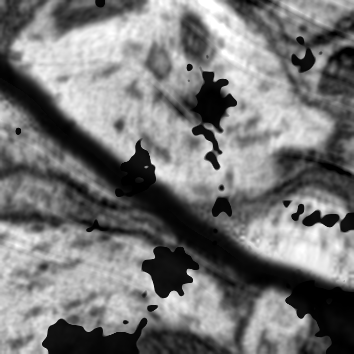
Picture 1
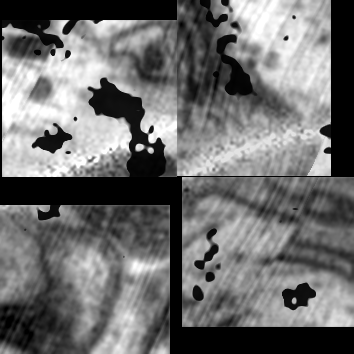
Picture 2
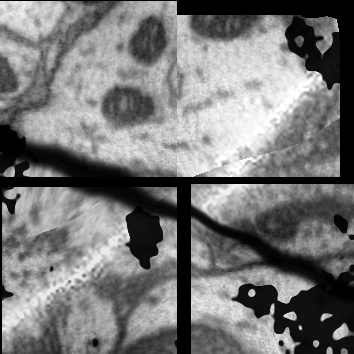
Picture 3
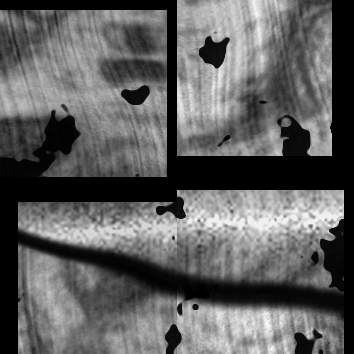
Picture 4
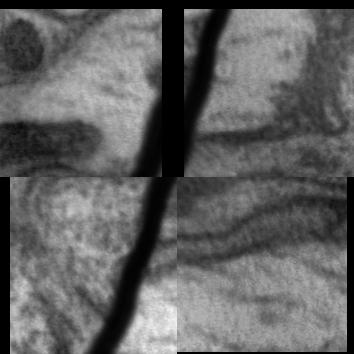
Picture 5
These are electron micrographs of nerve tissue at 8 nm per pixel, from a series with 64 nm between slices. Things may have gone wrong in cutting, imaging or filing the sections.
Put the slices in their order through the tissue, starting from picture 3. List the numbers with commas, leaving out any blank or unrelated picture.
3, 1, 5, 4, 2

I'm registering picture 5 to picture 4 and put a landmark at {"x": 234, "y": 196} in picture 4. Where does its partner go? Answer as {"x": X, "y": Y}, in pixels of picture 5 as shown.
{"x": 247, "y": 155}

